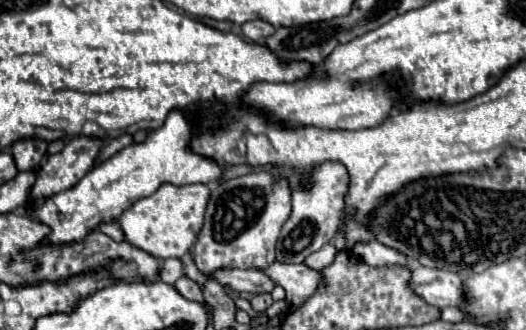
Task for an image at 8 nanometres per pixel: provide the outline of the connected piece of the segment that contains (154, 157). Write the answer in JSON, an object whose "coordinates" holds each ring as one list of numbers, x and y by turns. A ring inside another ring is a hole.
{"coordinates":[[171,111,165,123,151,131,141,145,129,145,115,157,107,159,99,167,93,167,75,187,61,191,37,209,27,209,27,213,49,225,49,241,55,245,81,241,89,231,97,227,99,221,115,221,133,201,151,195,159,183,189,185,189,183,209,183,219,179,219,167,189,149,189,137,193,131,191,117,181,111]]}

